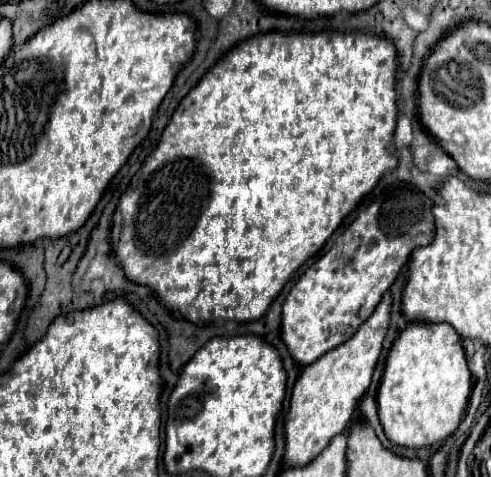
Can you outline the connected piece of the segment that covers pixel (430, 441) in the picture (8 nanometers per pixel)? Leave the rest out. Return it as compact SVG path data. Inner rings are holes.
M409 324L395 340L377 394L385 436L403 448L441 446L461 424L471 396L471 372L453 326Z

